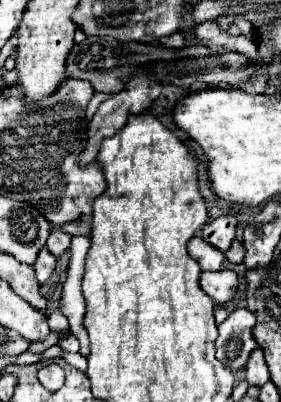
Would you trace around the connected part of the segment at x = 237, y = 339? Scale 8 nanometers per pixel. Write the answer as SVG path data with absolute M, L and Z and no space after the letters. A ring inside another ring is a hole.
M236 308L218 326L216 358L232 372L244 370L252 350L256 348L256 340L252 338L254 324L256 316L252 312L248 312L246 308Z

